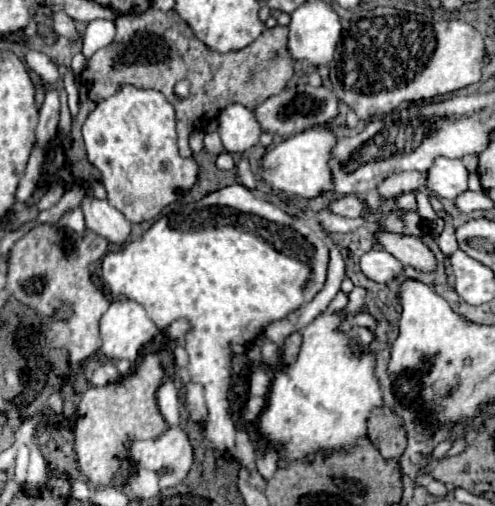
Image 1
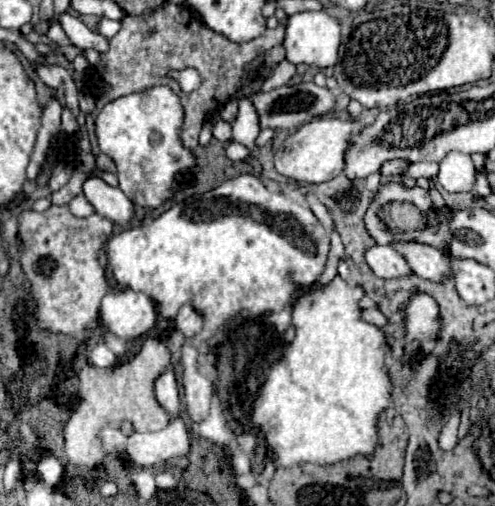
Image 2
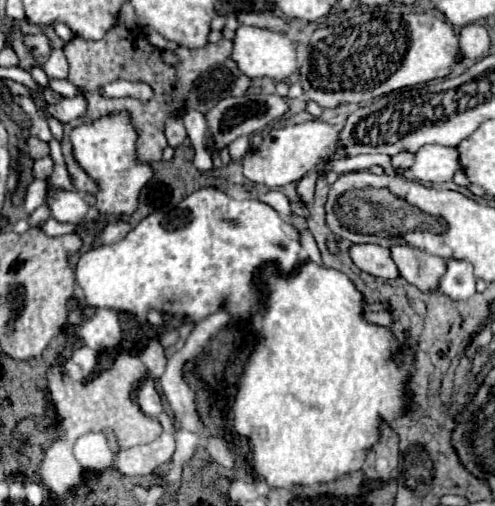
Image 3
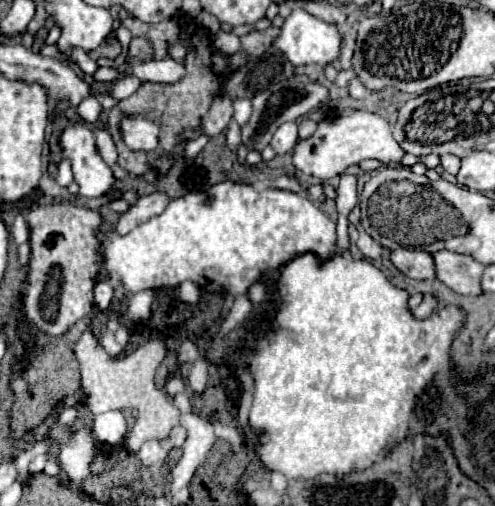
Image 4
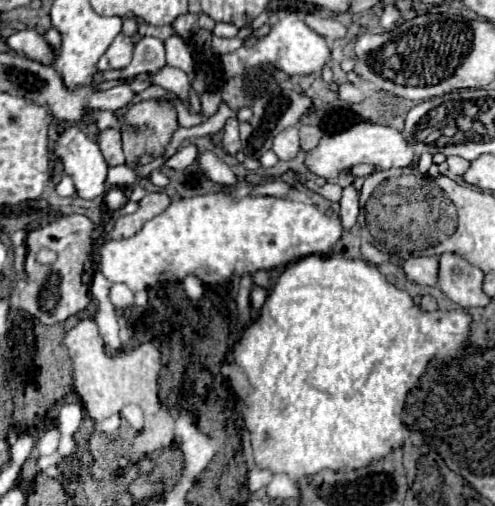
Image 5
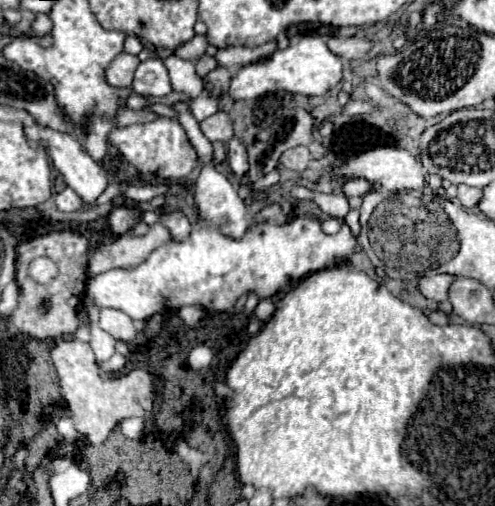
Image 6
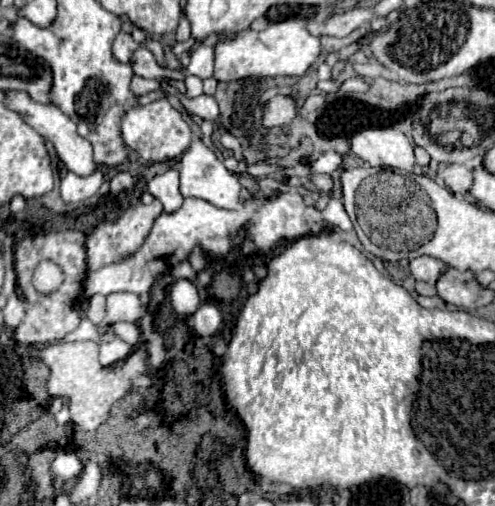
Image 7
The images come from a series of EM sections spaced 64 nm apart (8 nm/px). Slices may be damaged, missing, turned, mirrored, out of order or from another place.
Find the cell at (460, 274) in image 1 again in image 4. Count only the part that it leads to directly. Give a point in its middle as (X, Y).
(493, 280)

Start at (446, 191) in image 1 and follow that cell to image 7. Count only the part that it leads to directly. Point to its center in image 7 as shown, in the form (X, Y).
(486, 187)

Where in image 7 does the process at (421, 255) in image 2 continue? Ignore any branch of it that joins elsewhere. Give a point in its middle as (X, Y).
(460, 290)

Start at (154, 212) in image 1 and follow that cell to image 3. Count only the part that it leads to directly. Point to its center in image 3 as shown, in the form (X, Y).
(107, 150)

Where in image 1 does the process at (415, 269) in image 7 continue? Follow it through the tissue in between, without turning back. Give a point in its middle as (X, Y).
(378, 265)

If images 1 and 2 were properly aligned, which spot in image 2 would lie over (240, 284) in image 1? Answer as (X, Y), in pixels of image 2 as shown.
(243, 278)

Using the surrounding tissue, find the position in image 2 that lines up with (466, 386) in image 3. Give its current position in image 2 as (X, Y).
(479, 390)

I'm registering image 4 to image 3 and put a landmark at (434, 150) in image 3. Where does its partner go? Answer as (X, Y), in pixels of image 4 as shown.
(473, 154)

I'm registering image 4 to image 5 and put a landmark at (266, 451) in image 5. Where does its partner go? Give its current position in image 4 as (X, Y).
(264, 452)

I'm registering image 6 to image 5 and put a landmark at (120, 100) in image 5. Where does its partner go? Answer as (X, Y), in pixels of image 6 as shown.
(122, 117)

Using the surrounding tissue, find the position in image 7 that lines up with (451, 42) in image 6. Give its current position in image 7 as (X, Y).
(437, 13)

